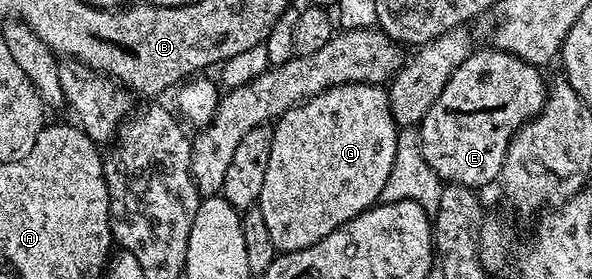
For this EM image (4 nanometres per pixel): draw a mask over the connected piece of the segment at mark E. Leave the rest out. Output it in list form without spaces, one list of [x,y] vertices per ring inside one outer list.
[[[488,48],[489,50],[474,49],[473,53],[455,68],[451,80],[439,92],[439,100],[427,108],[427,116],[419,123],[421,136],[421,151],[423,160],[431,166],[442,183],[480,188],[488,182],[496,183],[501,176],[501,169],[507,156],[509,139],[521,129],[525,123],[530,122],[545,103],[547,93],[547,81],[540,69],[530,62],[524,62],[514,54],[508,54],[505,50]]]

